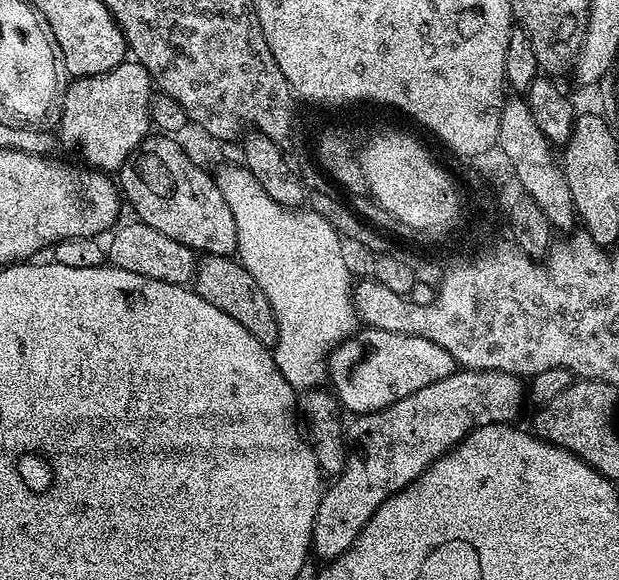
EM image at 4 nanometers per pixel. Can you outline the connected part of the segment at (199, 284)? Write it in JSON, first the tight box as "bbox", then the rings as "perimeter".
{"bbox":[192,255,278,346],"perimeter":[[[203,255],[197,261],[197,272],[192,281],[192,287],[204,302],[212,302],[216,310],[224,310],[228,318],[240,322],[252,338],[256,338],[260,343],[273,346],[278,342],[278,323],[276,314],[272,314],[272,306],[268,298],[264,298],[264,290],[256,286],[256,278],[248,274],[248,270],[237,259],[230,256]]]}

